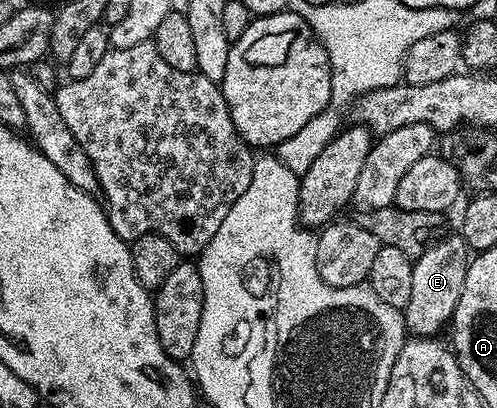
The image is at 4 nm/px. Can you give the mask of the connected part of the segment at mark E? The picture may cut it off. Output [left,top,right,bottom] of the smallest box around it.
[405,235,471,338]

